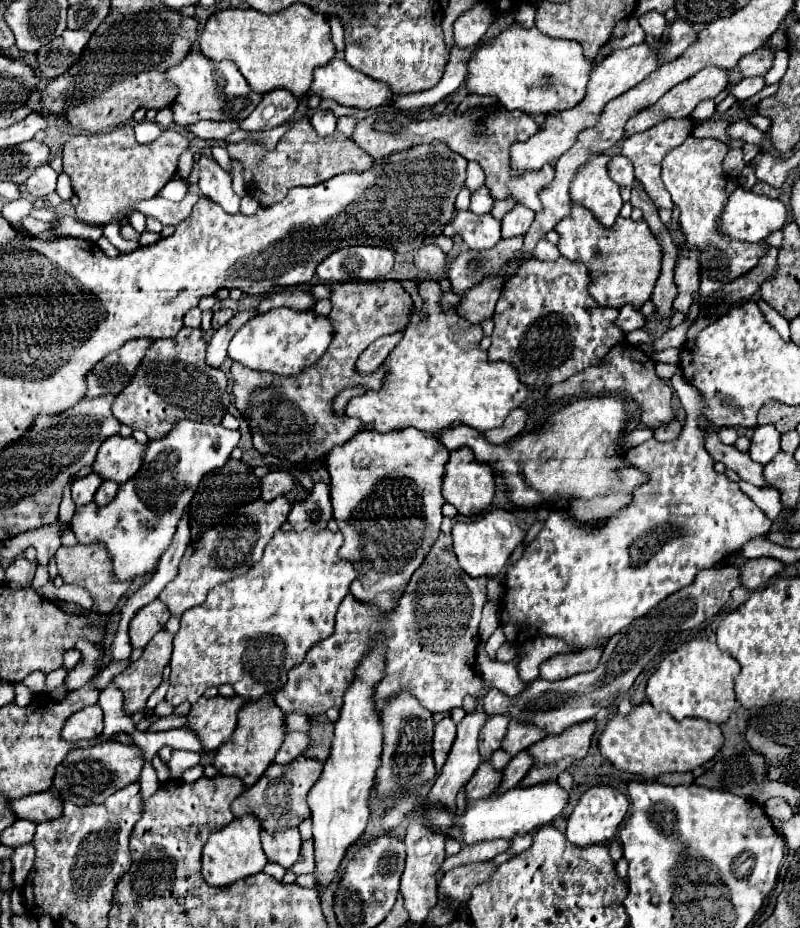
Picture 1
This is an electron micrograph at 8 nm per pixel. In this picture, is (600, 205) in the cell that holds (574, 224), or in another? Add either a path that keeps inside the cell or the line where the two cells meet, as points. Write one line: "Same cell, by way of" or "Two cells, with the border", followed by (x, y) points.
Two cells, with the border (571, 203), (587, 208), (596, 217), (596, 220), (606, 228), (612, 228), (619, 217)

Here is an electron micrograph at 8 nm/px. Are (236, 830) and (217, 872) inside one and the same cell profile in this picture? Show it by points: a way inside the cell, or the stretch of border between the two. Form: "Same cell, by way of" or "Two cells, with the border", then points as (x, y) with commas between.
Same cell, by way of (233, 858)

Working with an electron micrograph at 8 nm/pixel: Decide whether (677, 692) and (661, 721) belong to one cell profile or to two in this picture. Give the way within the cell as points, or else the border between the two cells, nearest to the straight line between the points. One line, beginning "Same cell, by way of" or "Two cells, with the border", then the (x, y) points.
Two cells, with the border (647, 700), (659, 711), (668, 712), (676, 720), (680, 721), (691, 717), (705, 718), (710, 722), (714, 722), (714, 724), (720, 725)

